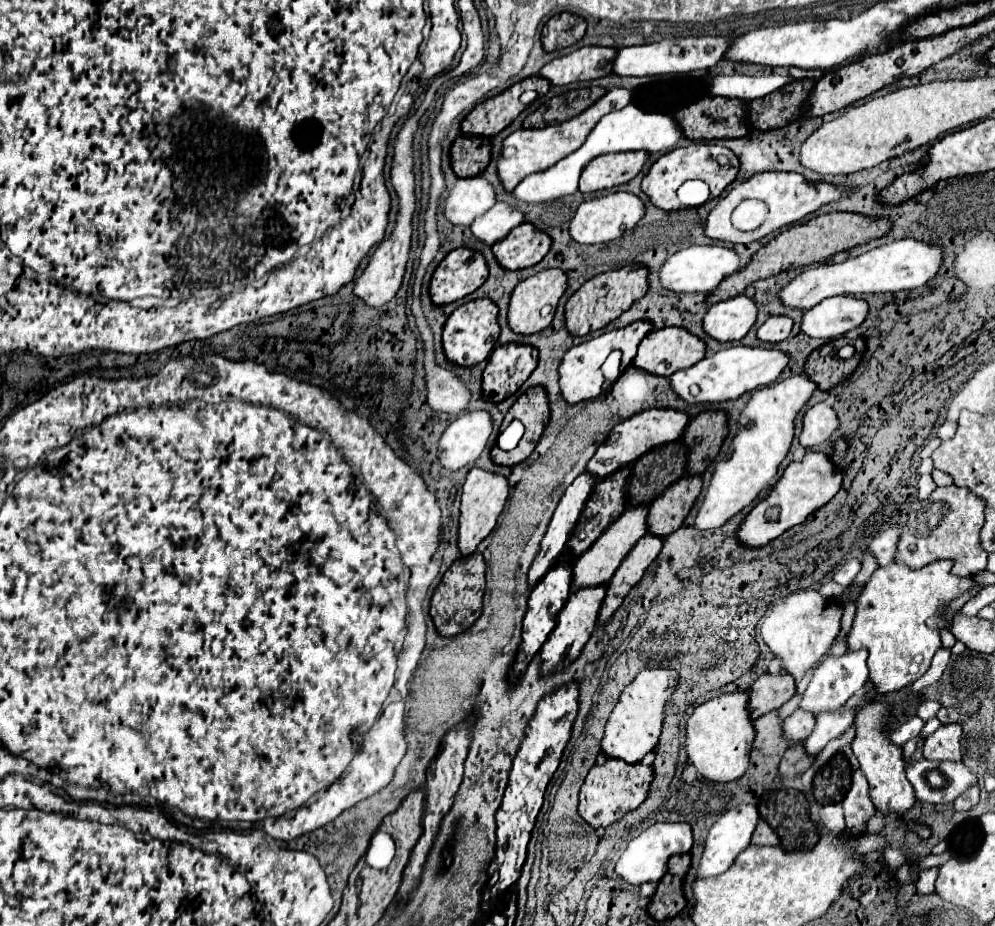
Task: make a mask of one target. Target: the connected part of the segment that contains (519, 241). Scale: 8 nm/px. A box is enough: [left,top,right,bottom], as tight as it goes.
[491,222,549,270]

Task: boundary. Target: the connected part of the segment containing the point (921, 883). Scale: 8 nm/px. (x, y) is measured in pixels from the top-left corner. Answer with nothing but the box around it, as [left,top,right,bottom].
[915,868,939,894]

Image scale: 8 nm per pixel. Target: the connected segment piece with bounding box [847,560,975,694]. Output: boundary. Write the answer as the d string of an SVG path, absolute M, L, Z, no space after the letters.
M937 560L921 570L889 564L877 568L859 594L855 620L847 634L847 650L865 648L869 652L869 682L877 694L901 690L927 672L933 654L941 648L941 638L937 628L929 628L925 620L975 584L971 576L953 576L951 568L951 560Z

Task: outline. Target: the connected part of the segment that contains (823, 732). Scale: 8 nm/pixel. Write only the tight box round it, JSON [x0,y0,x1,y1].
[803,708,853,756]

